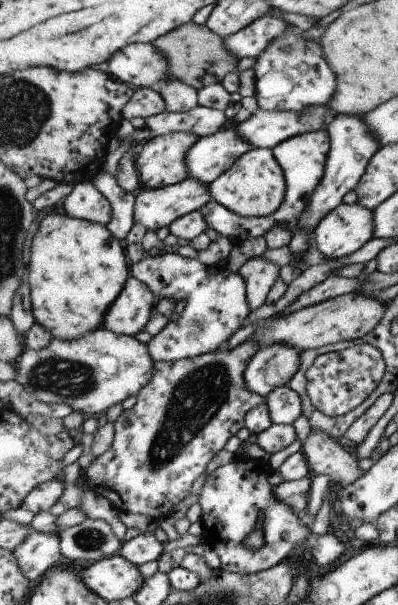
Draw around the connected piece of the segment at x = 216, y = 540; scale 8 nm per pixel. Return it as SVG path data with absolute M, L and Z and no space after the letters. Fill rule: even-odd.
M247 457L245 459L234 459L232 462L219 466L216 470L207 473L203 477L198 487L200 494L198 503L201 507L199 527L205 539L204 543L215 548L221 558L221 570L224 572L237 572L238 574L261 573L283 562L299 547L313 555L315 563L321 572L327 570L329 563L335 563L337 558L343 555L345 545L331 534L317 537L315 533L311 533L311 528L305 527L301 523L301 519L299 519L301 515L295 513L291 506L285 505L284 502L277 502L275 487L269 485L269 481L267 481L270 472L273 471L267 462L264 463L261 460ZM258 520L262 522L265 543L259 550L246 550L244 546L245 539L255 531Z

